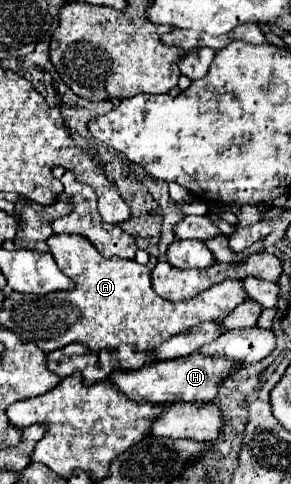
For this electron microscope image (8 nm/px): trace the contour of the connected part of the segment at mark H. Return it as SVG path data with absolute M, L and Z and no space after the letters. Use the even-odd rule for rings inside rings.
M190 354L184 358L162 360L140 370L116 372L110 382L116 384L130 400L136 402L156 402L156 404L172 404L172 402L212 402L218 396L218 386L226 380L240 364L228 362L218 356Z

